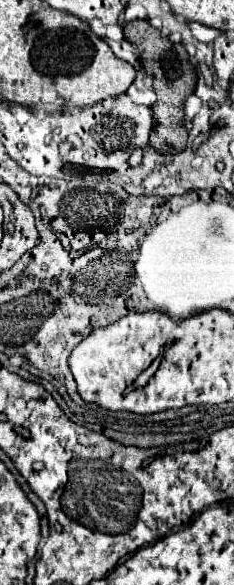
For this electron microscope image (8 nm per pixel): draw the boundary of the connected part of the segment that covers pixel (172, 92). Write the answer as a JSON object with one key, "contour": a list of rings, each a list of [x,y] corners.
{"contour":[[[130,21],[124,25],[124,37],[134,43],[140,51],[142,67],[144,71],[154,73],[154,91],[158,95],[158,101],[154,103],[154,127],[150,133],[150,145],[160,153],[178,153],[186,147],[188,131],[184,125],[184,103],[190,93],[194,93],[196,87],[196,69],[192,67],[186,49],[182,47],[180,55],[178,51],[172,51],[172,43],[168,37],[162,37],[158,29],[154,29],[148,21]]]}

